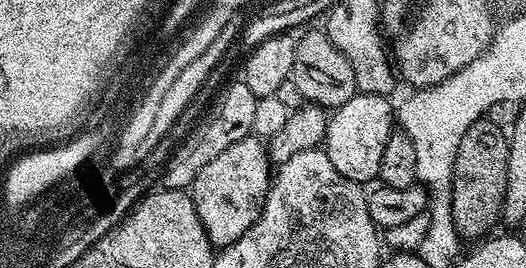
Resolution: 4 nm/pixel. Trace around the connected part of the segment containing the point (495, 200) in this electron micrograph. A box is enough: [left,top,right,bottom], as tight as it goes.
[451,117,509,240]

